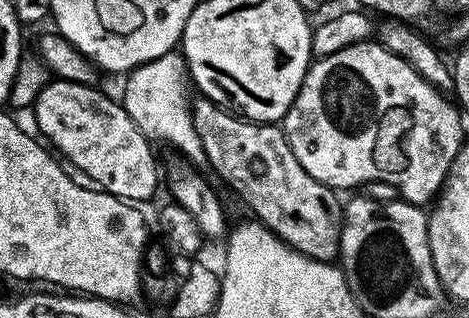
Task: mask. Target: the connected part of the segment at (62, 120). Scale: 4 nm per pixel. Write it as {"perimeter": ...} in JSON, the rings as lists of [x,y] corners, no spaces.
{"perimeter":[[[50,79],[47,87],[37,95],[31,109],[31,115],[37,119],[36,131],[70,165],[73,163],[86,176],[86,181],[92,182],[100,191],[130,202],[149,200],[157,192],[154,145],[132,121],[123,104],[116,99],[113,101],[99,89],[91,84]]]}

